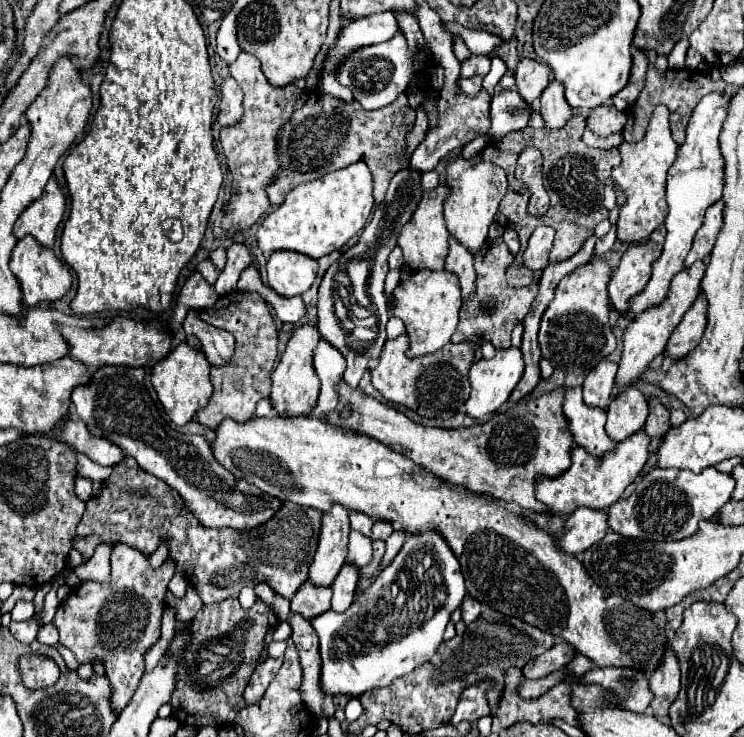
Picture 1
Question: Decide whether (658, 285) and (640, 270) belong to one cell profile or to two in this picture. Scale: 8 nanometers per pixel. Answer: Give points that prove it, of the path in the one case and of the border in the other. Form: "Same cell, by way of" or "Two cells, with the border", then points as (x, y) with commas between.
Two cells, with the border (630, 314), (631, 300), (646, 288), (651, 277), (652, 263), (661, 255), (662, 247)

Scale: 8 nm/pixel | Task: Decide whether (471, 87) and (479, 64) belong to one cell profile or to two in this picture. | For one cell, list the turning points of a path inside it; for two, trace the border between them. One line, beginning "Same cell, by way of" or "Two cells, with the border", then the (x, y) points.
Two cells, with the border (460, 77), (464, 79), (469, 79), (470, 77), (475, 77), (476, 75), (479, 75), (483, 78)

